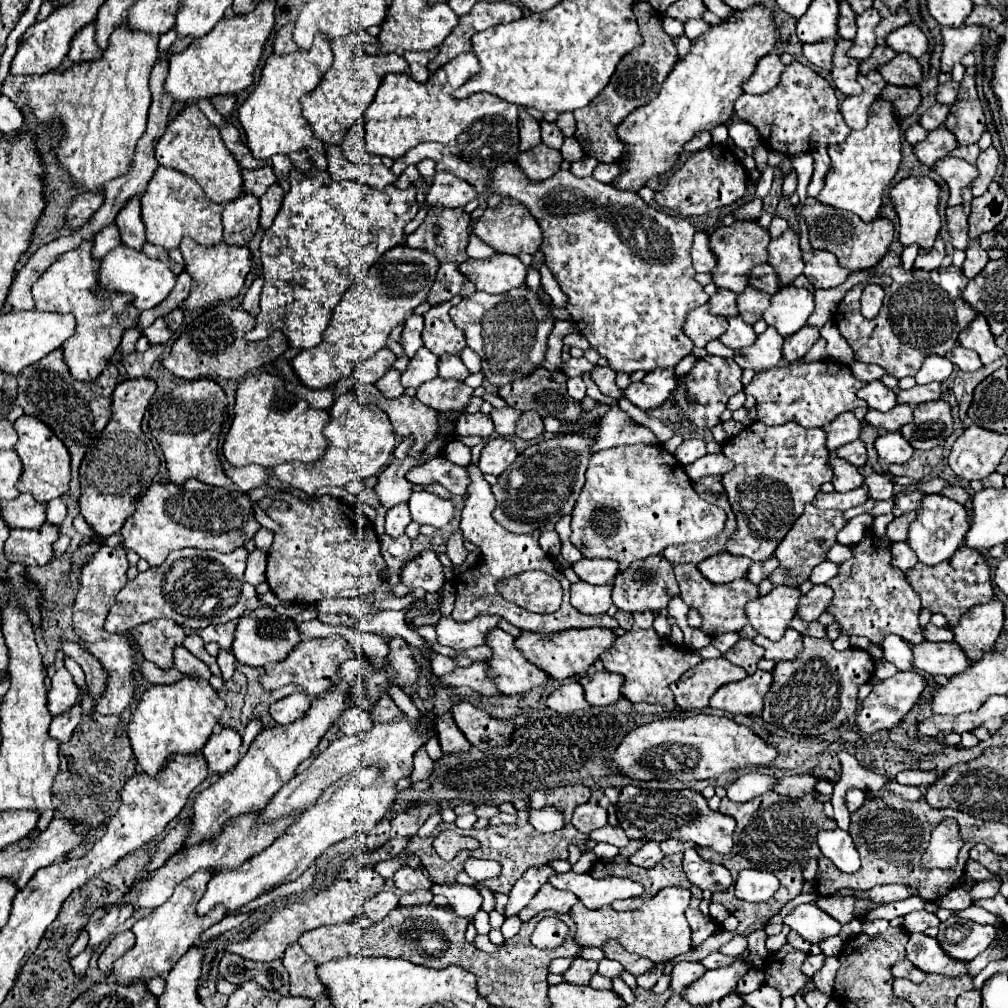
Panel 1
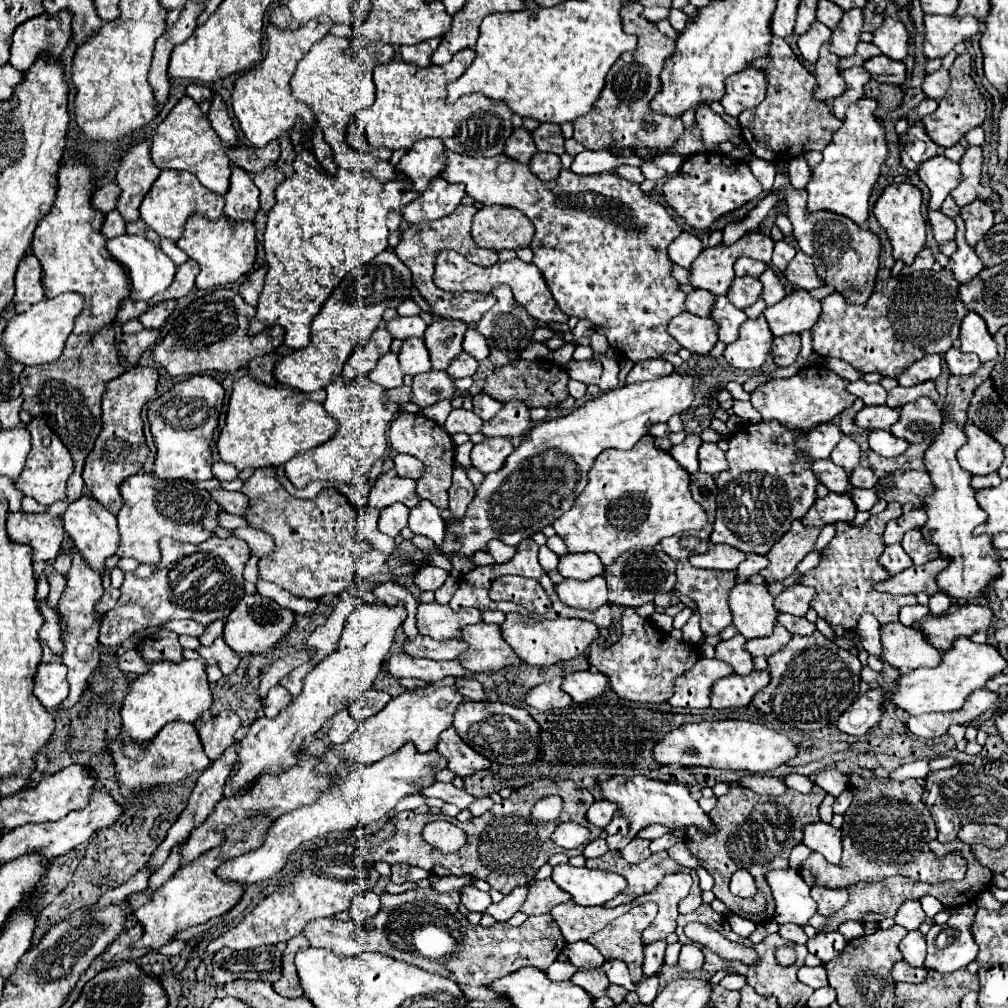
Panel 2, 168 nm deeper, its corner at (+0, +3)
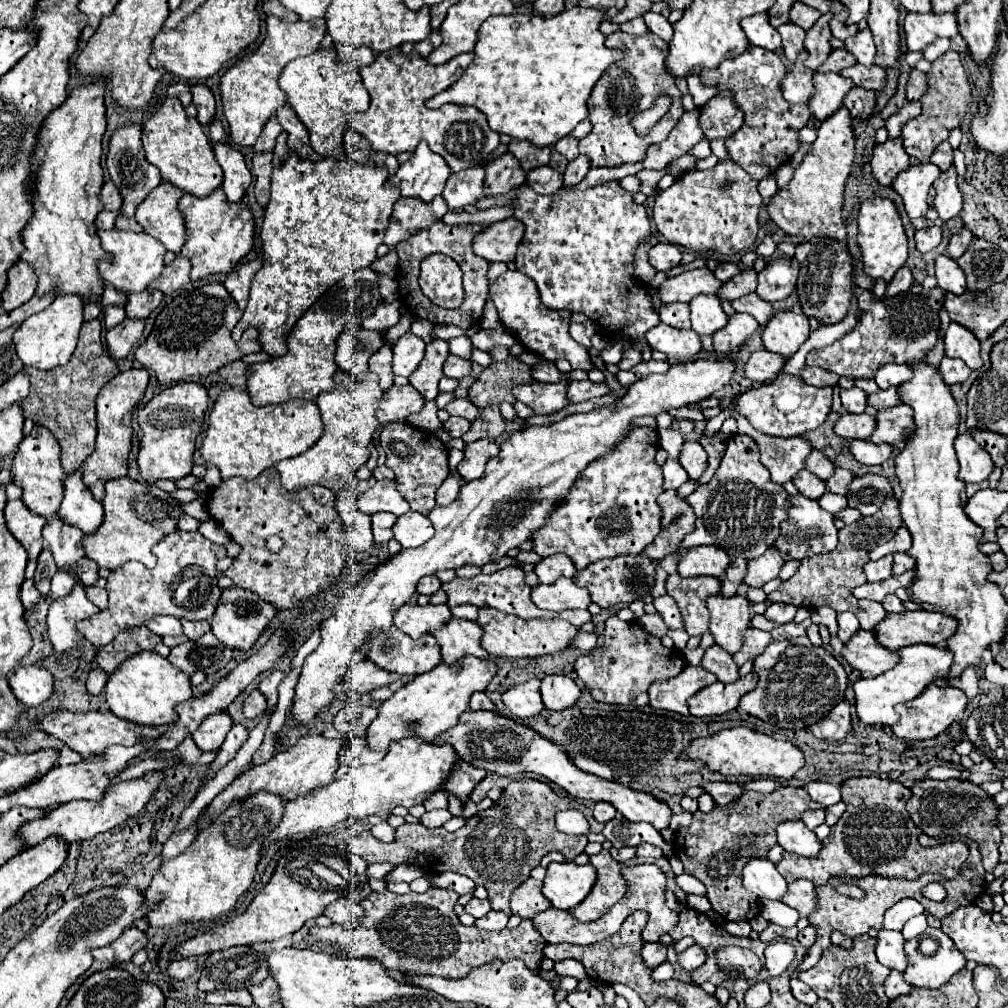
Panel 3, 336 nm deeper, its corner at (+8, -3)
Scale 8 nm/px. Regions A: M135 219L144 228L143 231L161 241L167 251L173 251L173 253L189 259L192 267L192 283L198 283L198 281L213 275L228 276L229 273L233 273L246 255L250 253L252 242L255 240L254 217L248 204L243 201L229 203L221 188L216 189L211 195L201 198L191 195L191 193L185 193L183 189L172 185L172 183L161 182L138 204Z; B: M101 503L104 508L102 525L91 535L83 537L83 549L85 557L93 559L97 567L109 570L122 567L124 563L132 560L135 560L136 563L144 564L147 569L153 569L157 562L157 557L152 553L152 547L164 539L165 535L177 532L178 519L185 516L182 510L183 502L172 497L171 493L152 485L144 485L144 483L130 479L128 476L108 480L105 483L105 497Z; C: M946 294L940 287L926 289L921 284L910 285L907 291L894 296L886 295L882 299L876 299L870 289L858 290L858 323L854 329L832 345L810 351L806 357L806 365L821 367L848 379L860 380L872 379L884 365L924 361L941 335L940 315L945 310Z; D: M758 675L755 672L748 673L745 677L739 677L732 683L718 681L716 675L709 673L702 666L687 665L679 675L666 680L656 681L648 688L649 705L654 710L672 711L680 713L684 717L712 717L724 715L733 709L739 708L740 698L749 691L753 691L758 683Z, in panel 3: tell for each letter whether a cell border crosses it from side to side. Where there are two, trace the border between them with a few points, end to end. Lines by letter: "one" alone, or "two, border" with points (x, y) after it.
A: two, border (185, 194), (177, 203), (177, 209), (185, 226), (185, 240), (179, 254)
B: one
C: one
D: two, border (716, 680), (700, 688), (687, 700), (691, 714)

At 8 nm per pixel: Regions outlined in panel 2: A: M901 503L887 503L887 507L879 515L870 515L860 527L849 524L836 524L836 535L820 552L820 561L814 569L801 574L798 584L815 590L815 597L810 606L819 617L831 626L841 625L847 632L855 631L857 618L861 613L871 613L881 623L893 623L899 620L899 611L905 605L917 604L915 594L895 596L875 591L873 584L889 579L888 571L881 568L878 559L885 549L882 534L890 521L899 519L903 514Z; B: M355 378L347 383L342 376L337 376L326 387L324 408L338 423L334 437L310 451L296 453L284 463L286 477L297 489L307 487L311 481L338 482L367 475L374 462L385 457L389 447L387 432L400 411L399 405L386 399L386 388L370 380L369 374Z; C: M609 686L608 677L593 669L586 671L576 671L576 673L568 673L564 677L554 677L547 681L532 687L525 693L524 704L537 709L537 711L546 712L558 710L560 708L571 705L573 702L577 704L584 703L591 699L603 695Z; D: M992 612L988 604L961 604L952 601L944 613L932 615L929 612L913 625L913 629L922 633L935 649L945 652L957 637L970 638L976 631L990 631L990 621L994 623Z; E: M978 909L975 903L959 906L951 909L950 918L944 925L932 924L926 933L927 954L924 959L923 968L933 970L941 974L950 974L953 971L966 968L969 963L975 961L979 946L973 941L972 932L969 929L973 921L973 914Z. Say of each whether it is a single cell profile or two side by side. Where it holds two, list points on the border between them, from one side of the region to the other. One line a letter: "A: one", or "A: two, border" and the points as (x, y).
A: one
B: one
C: two, border (563, 677), (560, 687), (572, 702)
D: one
E: one

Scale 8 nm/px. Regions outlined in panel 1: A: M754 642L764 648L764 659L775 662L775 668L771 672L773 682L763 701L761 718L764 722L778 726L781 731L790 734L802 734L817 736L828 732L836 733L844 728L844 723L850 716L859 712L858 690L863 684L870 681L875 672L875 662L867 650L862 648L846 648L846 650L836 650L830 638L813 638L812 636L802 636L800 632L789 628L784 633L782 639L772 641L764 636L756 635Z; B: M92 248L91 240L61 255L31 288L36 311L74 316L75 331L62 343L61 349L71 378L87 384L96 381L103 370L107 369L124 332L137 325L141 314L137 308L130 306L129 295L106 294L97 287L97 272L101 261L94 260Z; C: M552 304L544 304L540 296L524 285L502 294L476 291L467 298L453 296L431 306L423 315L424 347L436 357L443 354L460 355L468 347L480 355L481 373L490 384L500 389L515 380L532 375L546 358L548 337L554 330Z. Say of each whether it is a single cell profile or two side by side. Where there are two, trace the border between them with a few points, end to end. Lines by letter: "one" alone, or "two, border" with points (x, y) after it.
A: two, border (803, 637), (803, 647), (798, 655), (790, 660), (775, 662)
B: one
C: two, border (462, 299), (448, 313), (450, 319), (464, 330), (467, 346)

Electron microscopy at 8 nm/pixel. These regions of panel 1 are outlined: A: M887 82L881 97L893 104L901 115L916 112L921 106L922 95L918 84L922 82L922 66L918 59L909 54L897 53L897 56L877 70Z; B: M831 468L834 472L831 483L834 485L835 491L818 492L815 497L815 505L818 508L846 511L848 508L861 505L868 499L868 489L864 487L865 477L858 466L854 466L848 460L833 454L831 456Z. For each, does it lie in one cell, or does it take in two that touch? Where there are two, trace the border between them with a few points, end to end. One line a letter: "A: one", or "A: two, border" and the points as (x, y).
A: two, border (887, 84), (914, 85), (916, 87)
B: two, border (863, 487), (855, 487), (848, 491), (835, 491)

